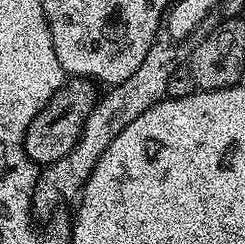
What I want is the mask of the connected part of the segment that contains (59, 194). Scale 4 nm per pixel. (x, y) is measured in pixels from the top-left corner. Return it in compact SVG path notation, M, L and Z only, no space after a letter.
M153 43L143 56L142 64L138 66L138 69L131 74L130 78L126 78L122 83L113 85L107 92L108 96L104 95L97 101L95 107L92 108L91 116L88 117L83 124L83 129L80 131L80 136L76 140L75 148L70 154L66 154L59 159L58 162L54 162L47 165L36 179L36 189L32 194L32 210L37 217L48 216L52 210L59 206L63 200L79 197L84 184L89 180L90 174L93 172L94 166L97 165L98 158L105 153L110 144L114 142L114 138L134 122L134 119L138 118L140 114L144 114L150 106L156 104L162 100L168 91L168 84L172 80L173 76L177 73L176 68L178 62L174 55L170 51L163 48L163 43Z

